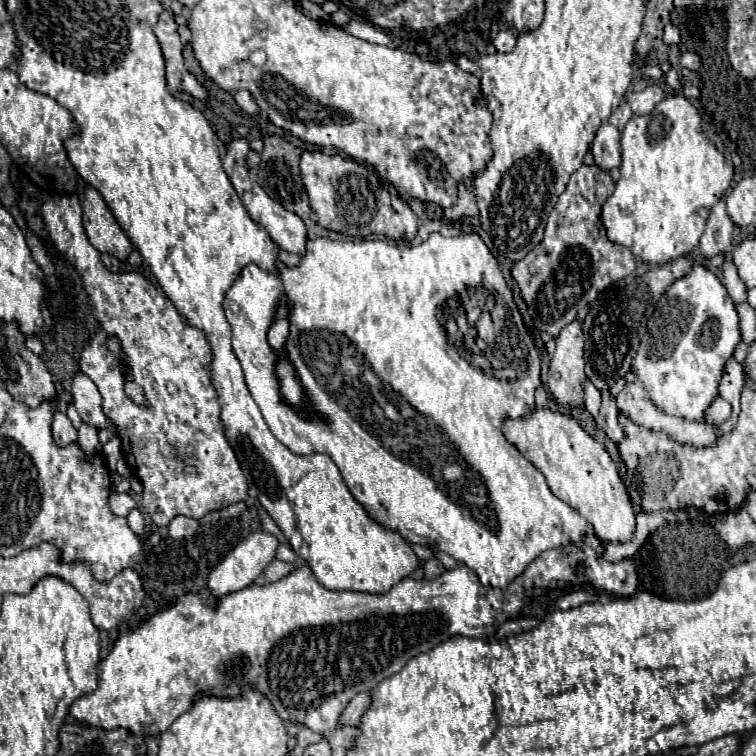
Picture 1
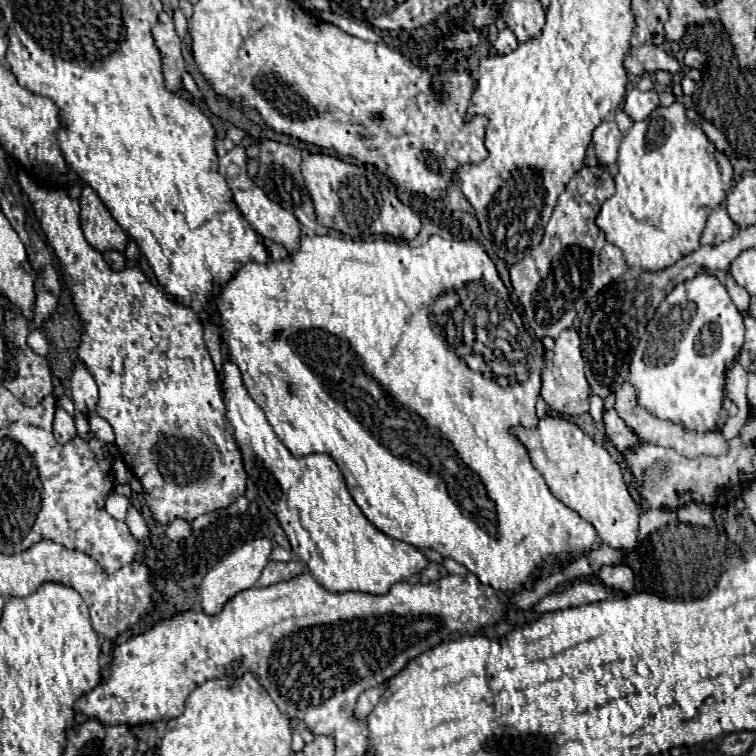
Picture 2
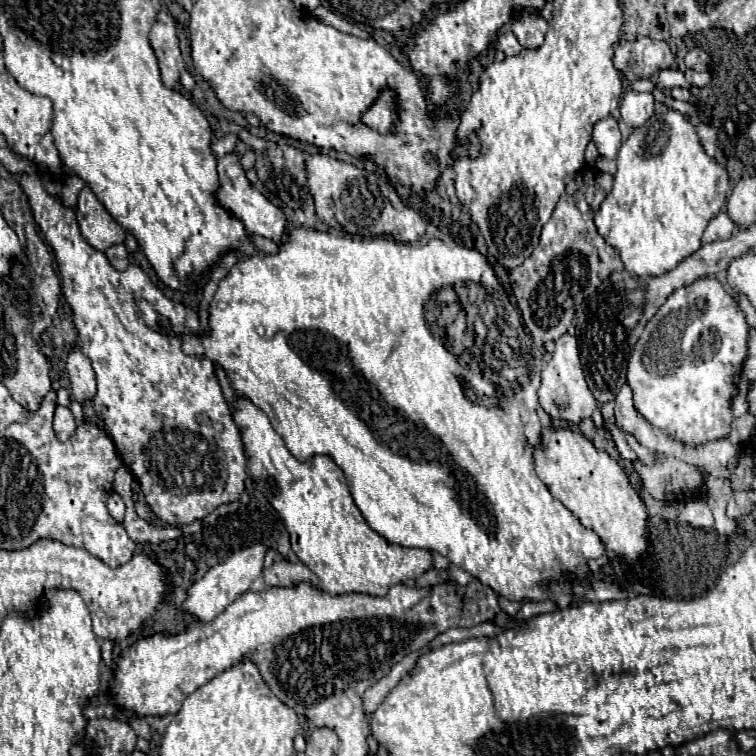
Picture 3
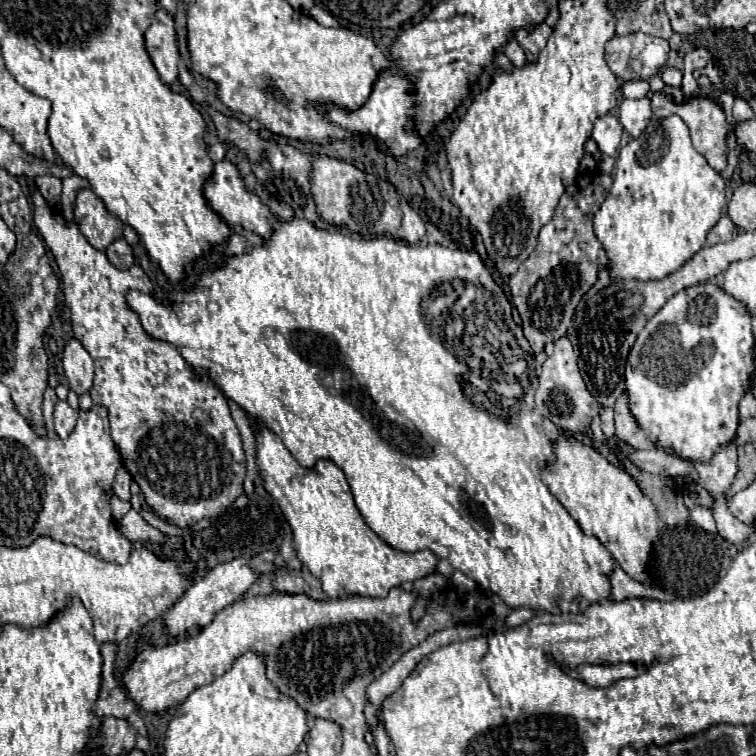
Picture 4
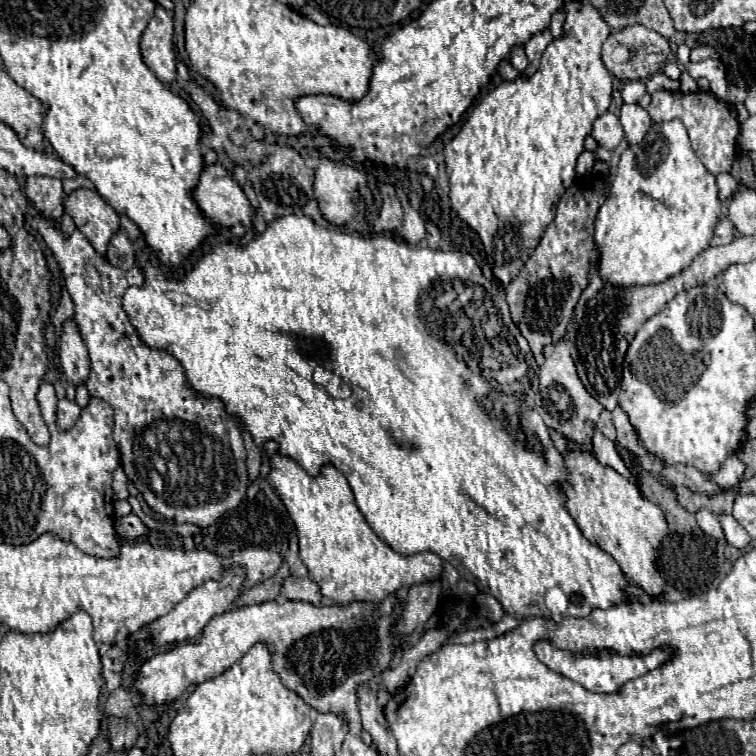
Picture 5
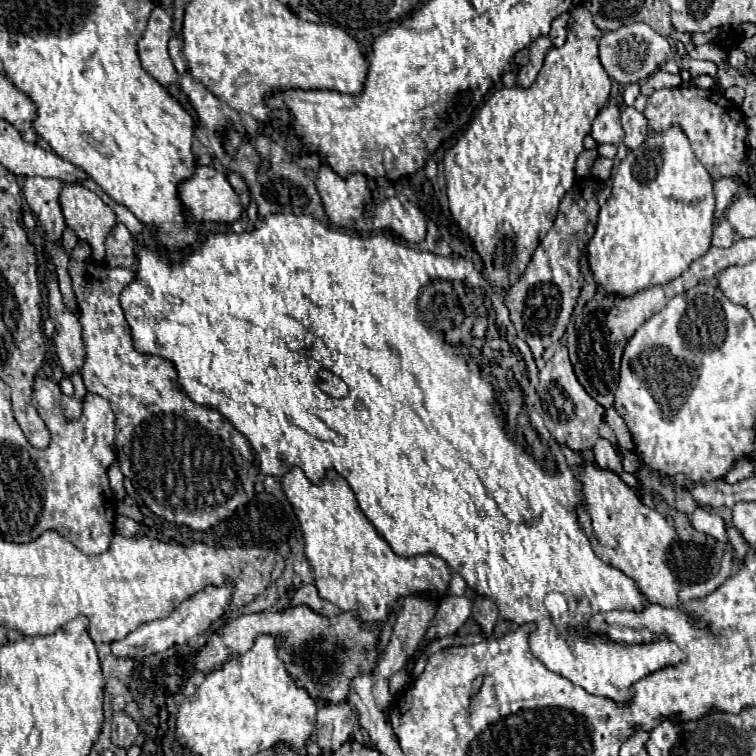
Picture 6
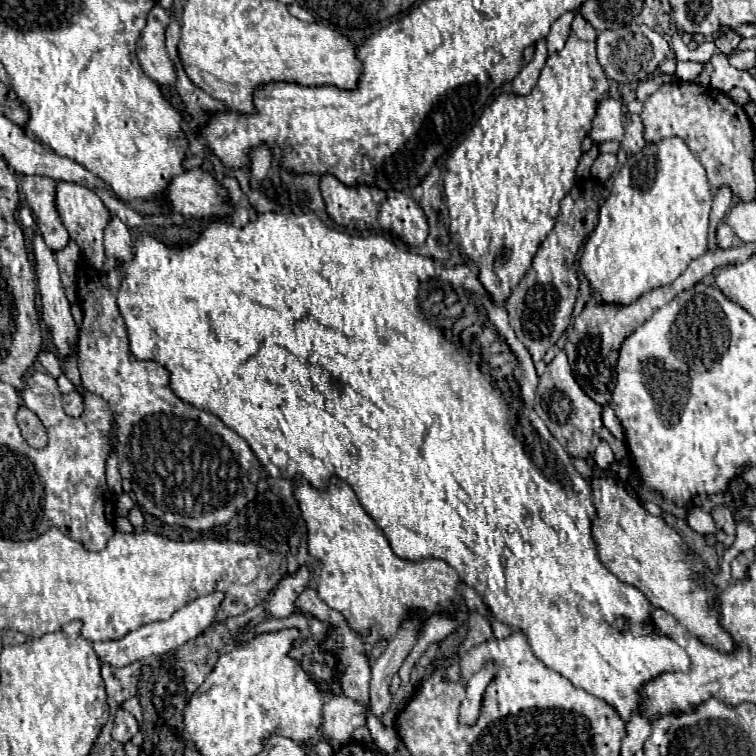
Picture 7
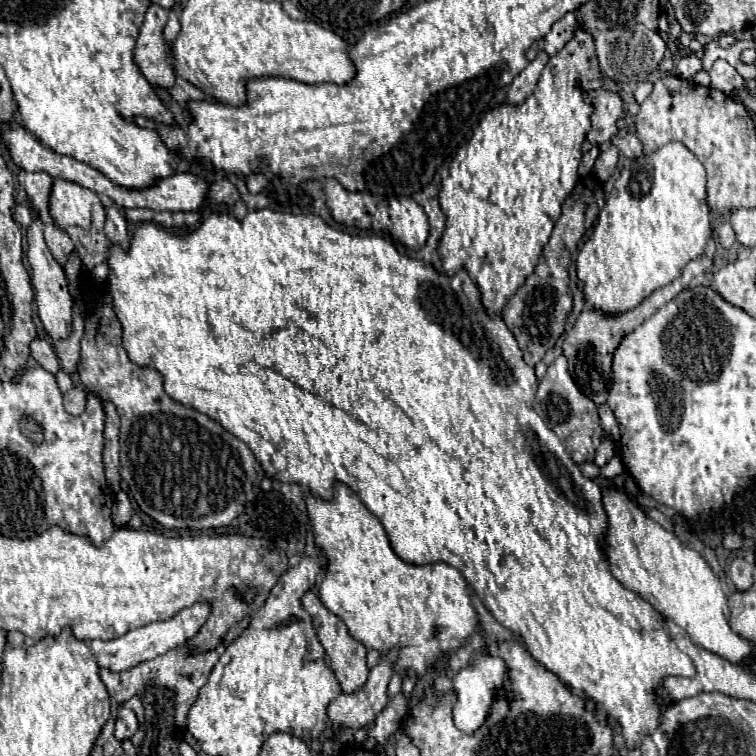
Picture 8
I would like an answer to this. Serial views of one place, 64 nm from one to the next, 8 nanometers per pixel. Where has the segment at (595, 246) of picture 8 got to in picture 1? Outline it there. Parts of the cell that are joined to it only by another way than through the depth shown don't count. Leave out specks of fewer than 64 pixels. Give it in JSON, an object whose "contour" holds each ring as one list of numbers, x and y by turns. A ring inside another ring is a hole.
{"contour":[[682,94,666,96,646,116,632,116,622,130,620,180,602,210,602,222,608,238,630,248,642,262,652,264,672,262,696,250,712,204,726,194,734,176,732,160,725,152,730,152,727,137,719,134,708,120,704,120,702,112]]}

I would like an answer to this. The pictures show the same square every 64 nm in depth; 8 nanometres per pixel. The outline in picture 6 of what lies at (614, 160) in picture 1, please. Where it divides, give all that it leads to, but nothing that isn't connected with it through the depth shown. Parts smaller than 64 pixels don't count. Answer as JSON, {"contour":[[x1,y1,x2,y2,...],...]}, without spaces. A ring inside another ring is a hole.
{"contour":[[608,104,600,110,596,120,592,122,592,138,598,144,618,144,624,138,624,130,620,124,620,110,614,104]]}

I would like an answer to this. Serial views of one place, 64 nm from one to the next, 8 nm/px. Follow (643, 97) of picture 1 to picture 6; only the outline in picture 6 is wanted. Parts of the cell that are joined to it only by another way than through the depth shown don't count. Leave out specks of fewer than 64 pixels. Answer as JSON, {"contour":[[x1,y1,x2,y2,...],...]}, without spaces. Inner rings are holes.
{"contour":[[626,106,622,110,622,128,624,128,624,144,632,150,638,148,648,134,648,120,642,112]]}

